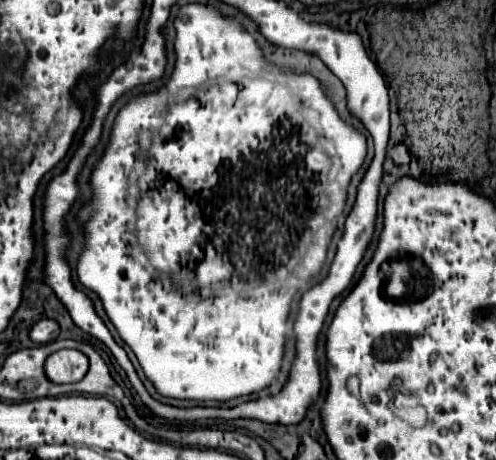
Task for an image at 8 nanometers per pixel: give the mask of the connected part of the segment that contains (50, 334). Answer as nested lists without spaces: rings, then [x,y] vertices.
[[[40,320],[30,330],[30,340],[36,344],[46,344],[48,340],[56,340],[60,334],[60,326],[54,320]]]

